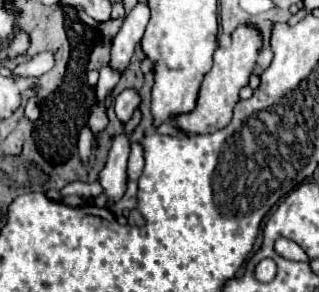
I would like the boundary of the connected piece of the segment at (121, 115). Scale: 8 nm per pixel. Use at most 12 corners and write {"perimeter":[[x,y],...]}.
{"perimeter":[[125,89],[115,97],[115,113],[121,123],[141,103],[135,89]]}

